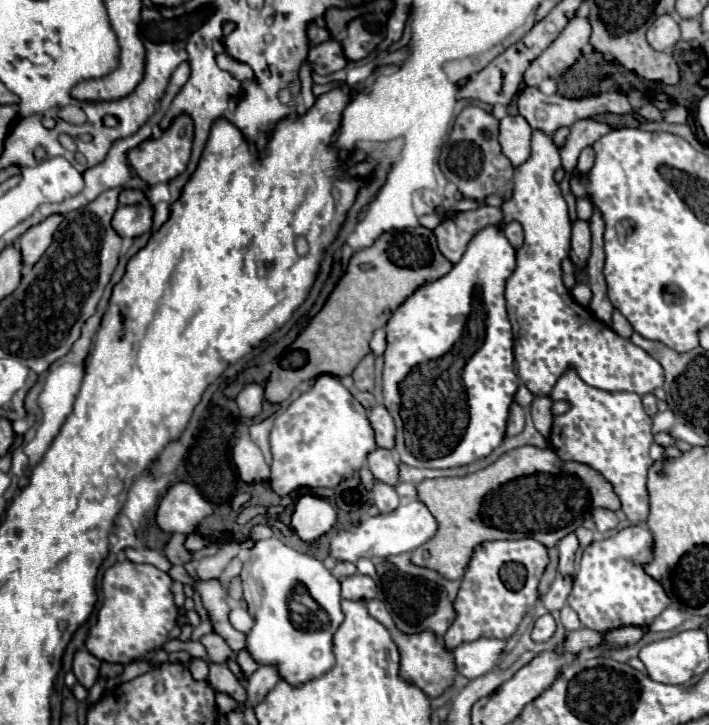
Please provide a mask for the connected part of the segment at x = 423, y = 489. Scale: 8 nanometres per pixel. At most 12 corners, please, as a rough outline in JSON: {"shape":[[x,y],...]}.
{"shape":[[536,446],[422,480],[438,530],[412,564],[464,576],[486,540],[552,548],[620,508],[586,464]]}

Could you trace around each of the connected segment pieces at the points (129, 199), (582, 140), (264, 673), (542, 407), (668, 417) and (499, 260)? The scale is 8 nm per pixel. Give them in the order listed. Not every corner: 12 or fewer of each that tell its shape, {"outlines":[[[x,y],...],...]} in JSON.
{"outlines":[[[124,188],[120,204],[138,204],[144,192]],[[578,120],[570,126],[560,146],[566,172],[586,146],[592,146],[610,128],[594,120]],[[260,666],[246,682],[256,706],[280,680],[278,666]],[[536,396],[532,420],[536,430],[548,438],[552,428],[550,396]],[[670,410],[654,416],[654,428],[670,430],[674,414]],[[500,226],[386,324],[400,462],[466,466],[518,390]]]}

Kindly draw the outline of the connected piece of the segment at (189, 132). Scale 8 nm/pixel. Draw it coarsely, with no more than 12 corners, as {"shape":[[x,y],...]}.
{"shape":[[174,118],[160,138],[128,152],[132,170],[150,186],[186,170],[194,122]]}

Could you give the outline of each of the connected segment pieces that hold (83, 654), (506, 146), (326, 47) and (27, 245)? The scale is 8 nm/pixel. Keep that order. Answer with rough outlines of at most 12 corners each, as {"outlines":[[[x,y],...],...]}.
{"outlines":[[[88,650],[74,654],[72,670],[84,688],[92,688],[100,660]],[[520,114],[500,120],[500,146],[514,166],[530,156],[532,128]],[[334,38],[312,46],[308,62],[316,74],[346,68]],[[62,214],[28,228],[16,242],[24,264],[36,264]]]}

